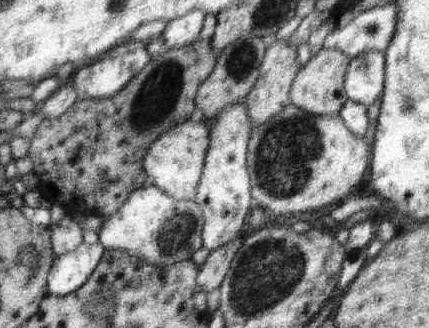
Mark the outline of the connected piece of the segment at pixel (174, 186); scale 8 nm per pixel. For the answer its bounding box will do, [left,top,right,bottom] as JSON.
[143,117,209,200]

